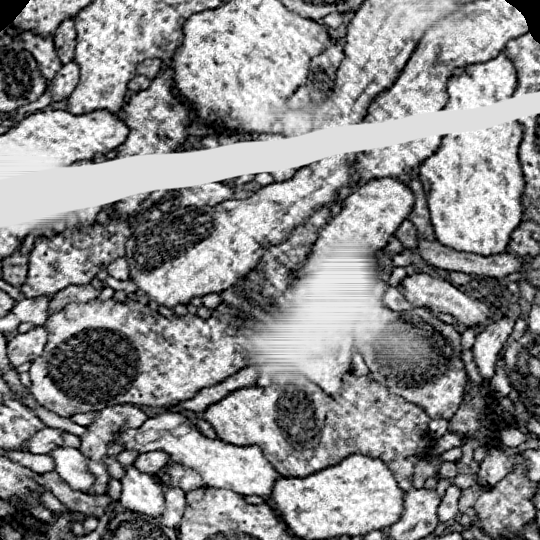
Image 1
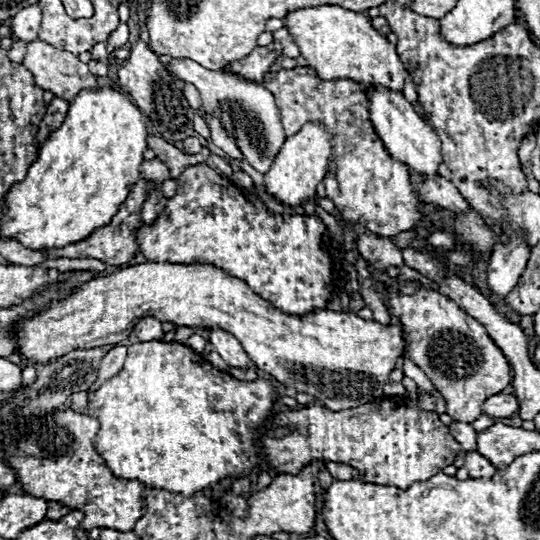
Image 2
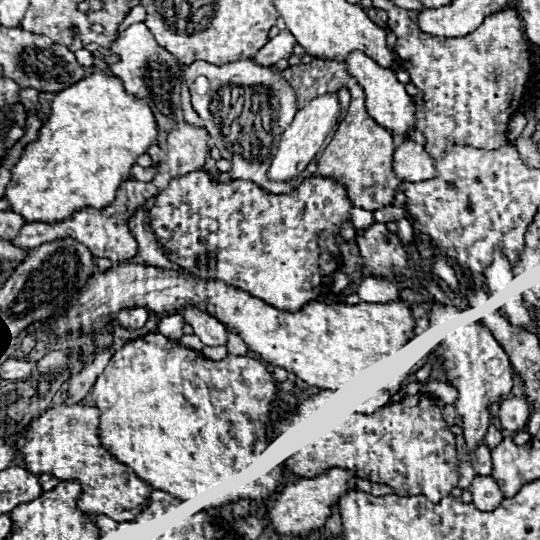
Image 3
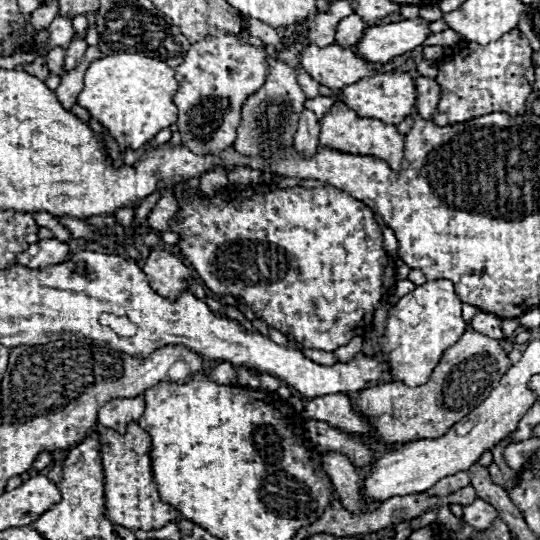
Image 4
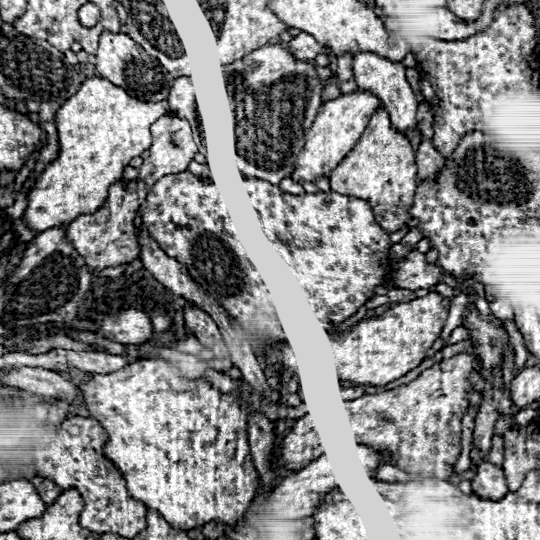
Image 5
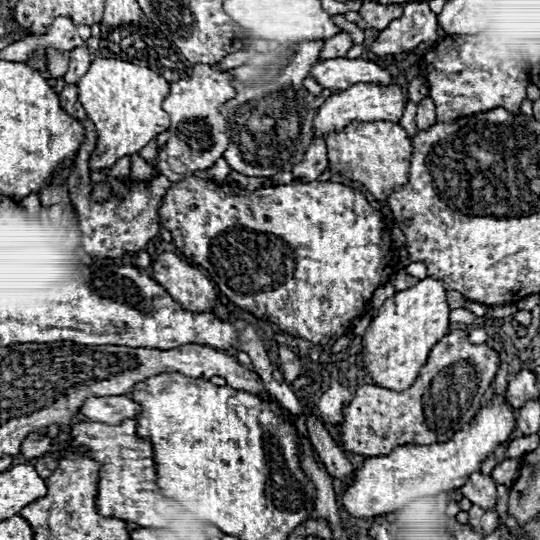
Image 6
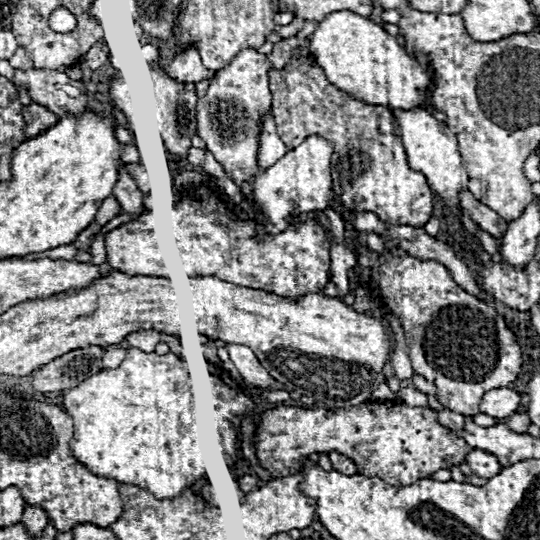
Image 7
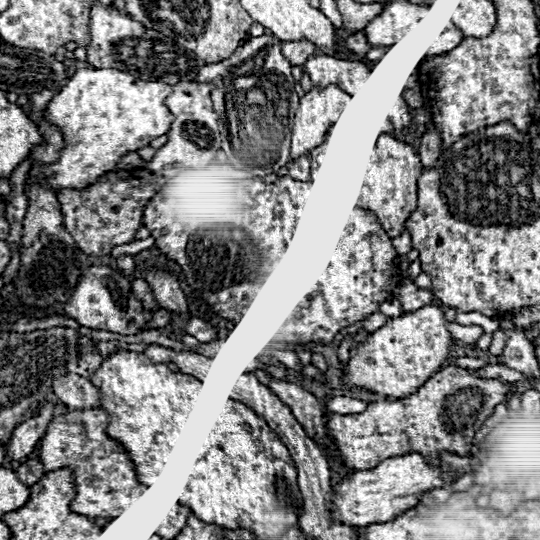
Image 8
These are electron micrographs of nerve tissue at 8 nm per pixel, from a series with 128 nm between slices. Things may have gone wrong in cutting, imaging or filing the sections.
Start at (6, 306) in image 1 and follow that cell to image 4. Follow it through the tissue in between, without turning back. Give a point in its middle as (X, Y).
(480, 515)

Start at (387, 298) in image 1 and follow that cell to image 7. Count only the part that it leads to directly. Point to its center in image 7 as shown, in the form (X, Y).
(196, 158)

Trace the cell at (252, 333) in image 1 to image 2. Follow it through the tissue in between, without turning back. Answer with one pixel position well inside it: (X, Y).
(453, 350)

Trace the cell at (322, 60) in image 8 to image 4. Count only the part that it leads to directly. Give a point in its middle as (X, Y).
(336, 67)

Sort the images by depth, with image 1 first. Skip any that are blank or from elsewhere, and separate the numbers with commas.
1, 7, 2, 3, 5, 8, 6, 4

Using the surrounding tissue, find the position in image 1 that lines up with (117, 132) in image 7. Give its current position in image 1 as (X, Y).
(471, 280)

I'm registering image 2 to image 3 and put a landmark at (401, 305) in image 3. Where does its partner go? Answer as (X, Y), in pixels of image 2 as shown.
(410, 317)

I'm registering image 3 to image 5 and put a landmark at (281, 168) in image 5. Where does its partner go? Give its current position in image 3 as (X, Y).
(270, 161)

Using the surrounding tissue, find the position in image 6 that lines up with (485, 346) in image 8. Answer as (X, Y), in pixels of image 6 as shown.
(472, 323)

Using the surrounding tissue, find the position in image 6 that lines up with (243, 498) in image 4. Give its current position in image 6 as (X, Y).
(254, 498)

